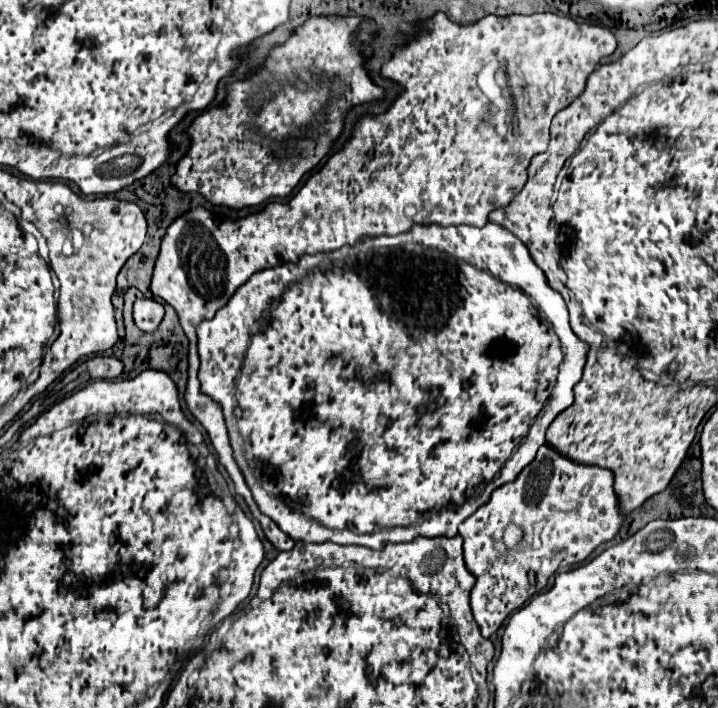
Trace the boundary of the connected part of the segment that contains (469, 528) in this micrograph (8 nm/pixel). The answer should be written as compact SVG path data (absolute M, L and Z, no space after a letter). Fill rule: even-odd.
M543 444L533 464L513 484L497 488L489 504L479 508L459 528L465 564L477 578L471 590L471 608L481 634L485 638L495 634L513 610L521 608L547 586L551 574L581 564L599 544L615 538L623 518L609 470L573 464ZM509 524L523 530L517 550L507 550L501 540Z

